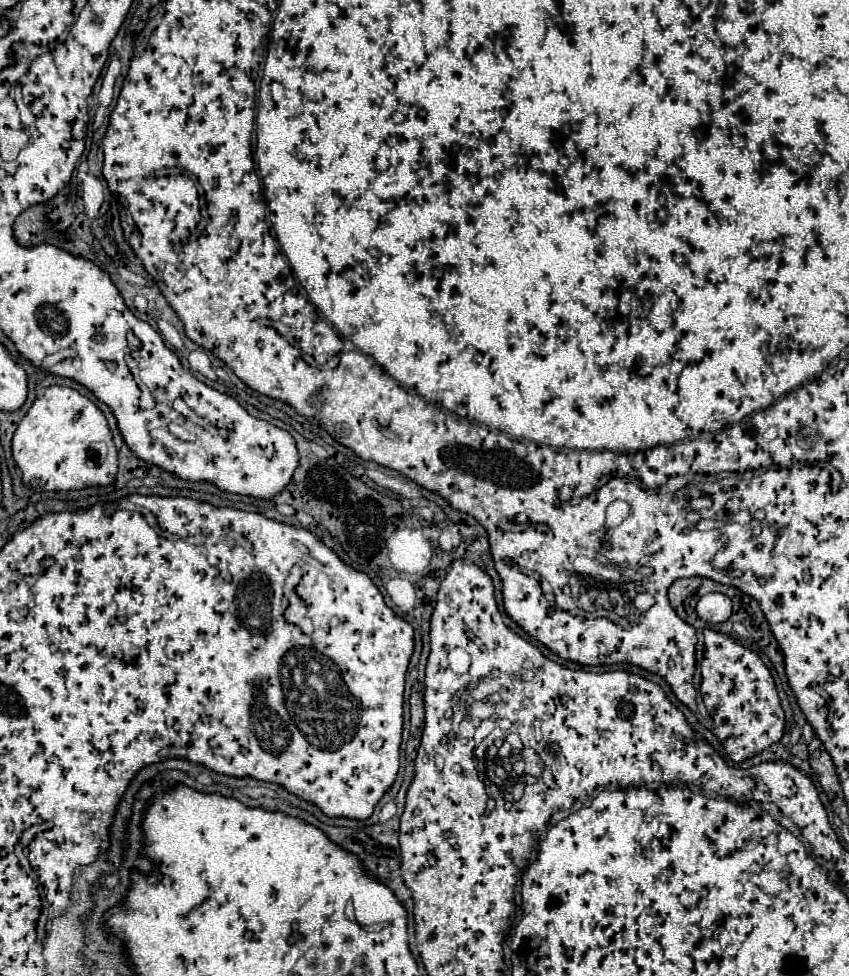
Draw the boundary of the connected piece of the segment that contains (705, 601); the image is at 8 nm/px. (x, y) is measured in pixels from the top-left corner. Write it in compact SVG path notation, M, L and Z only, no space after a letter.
M707 593L697 603L697 615L707 623L723 623L731 617L731 599L723 593Z

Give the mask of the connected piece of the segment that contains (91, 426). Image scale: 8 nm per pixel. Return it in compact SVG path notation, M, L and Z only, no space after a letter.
M51 385L21 419L13 435L13 459L31 489L69 491L109 485L117 475L117 449L101 409L71 387Z

